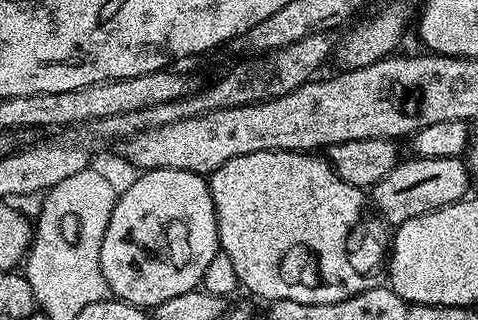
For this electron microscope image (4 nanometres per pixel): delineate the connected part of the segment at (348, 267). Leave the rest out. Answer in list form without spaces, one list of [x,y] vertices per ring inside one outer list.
[[[257,152],[244,154],[240,158],[232,158],[224,162],[209,177],[210,197],[216,210],[218,223],[218,242],[221,251],[232,258],[232,266],[236,269],[236,278],[243,289],[247,288],[254,296],[259,296],[265,302],[276,300],[291,300],[301,304],[331,304],[346,300],[350,296],[360,294],[364,290],[379,287],[381,278],[388,268],[388,231],[387,225],[380,219],[377,211],[368,203],[368,196],[363,189],[352,186],[341,180],[331,168],[329,161],[318,154],[308,152]]]

